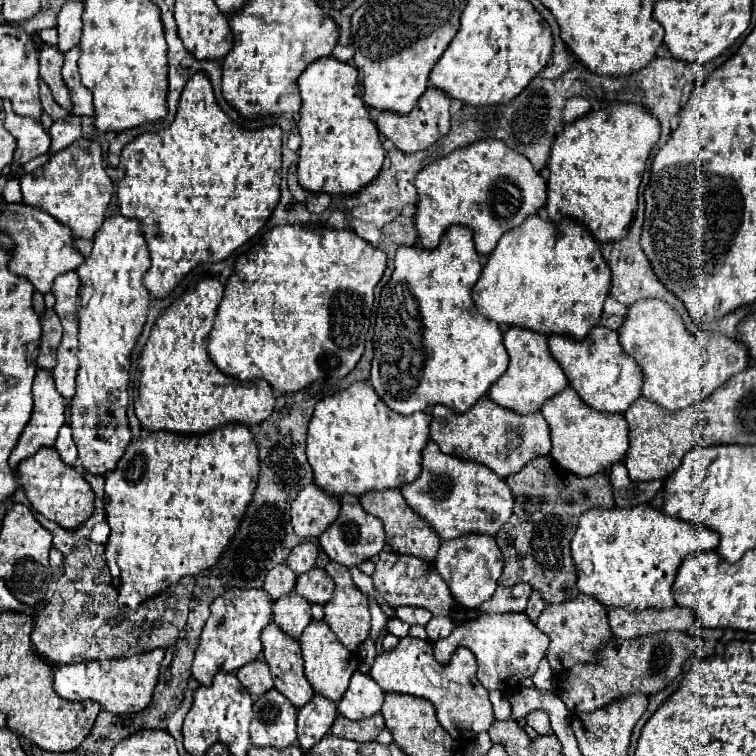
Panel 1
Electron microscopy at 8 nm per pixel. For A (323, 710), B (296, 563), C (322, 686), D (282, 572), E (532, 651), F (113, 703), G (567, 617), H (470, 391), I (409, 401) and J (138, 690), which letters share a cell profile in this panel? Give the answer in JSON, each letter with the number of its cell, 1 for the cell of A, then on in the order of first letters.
{"A":1,"B":2,"C":3,"D":4,"E":5,"F":6,"G":7,"H":8,"I":8,"J":6}

